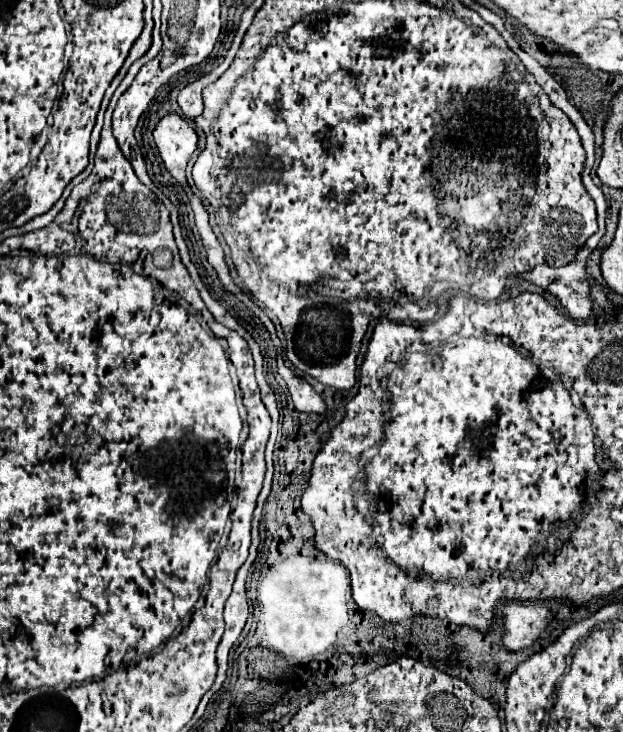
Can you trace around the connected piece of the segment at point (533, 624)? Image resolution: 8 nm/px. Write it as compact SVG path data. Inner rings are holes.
M512 602L504 606L504 646L512 652L528 648L548 626L550 612L540 606Z

